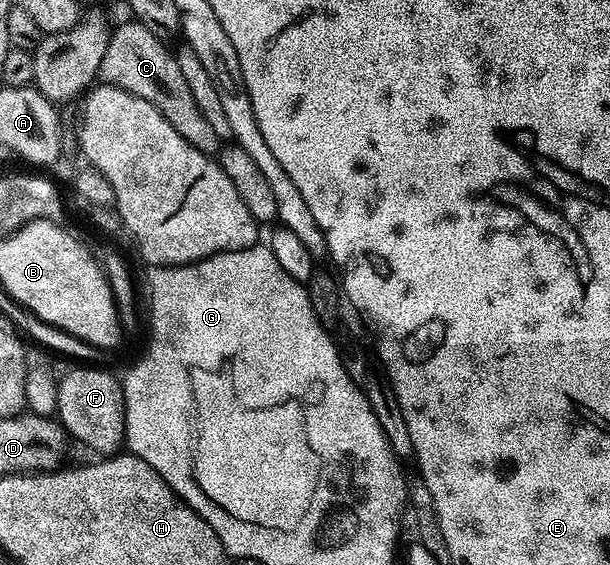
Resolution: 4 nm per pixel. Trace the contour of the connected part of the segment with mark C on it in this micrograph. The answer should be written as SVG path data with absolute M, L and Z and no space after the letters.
M136 20L122 22L117 27L113 27L108 44L108 52L104 52L104 60L100 60L98 78L105 85L119 86L122 90L129 90L130 93L148 100L162 113L164 120L192 144L200 152L214 156L220 149L220 139L216 132L212 132L212 127L208 125L208 120L204 120L204 115L196 105L196 99L192 96L192 91L188 88L188 83L184 81L184 76L180 73L180 64L176 64L174 59L175 51L169 50L167 43L161 38L157 38L144 24Z

